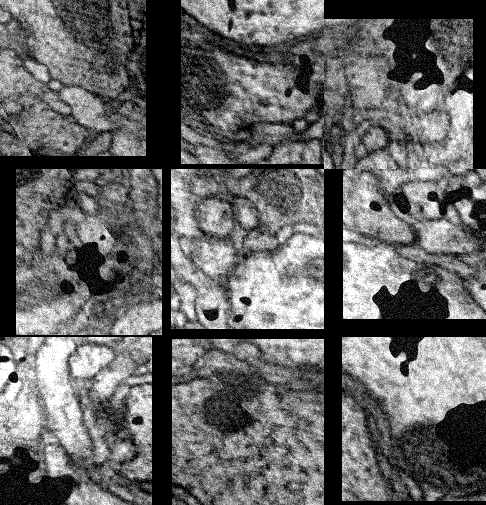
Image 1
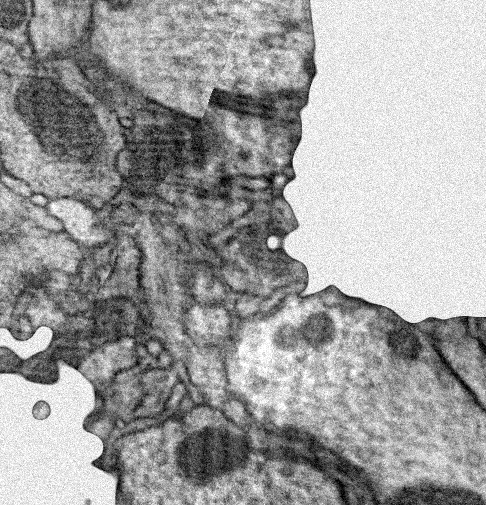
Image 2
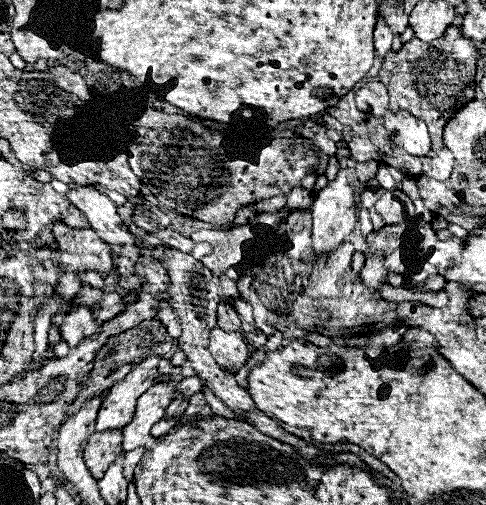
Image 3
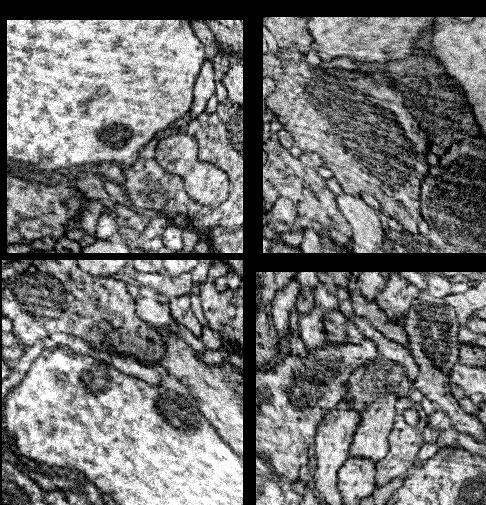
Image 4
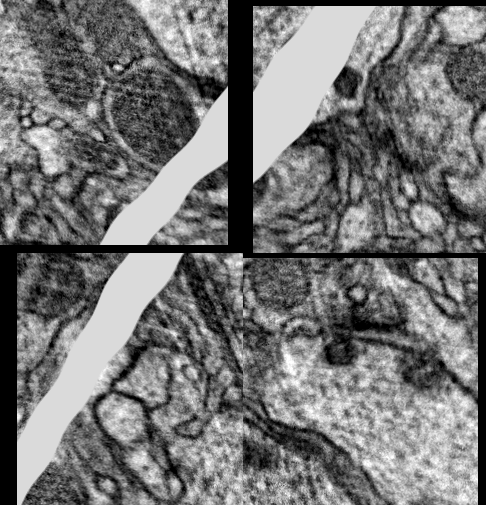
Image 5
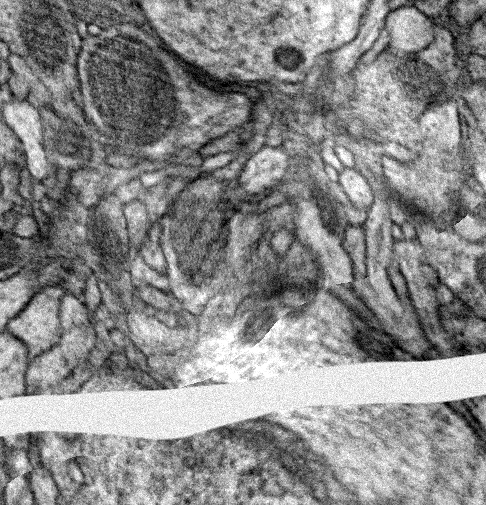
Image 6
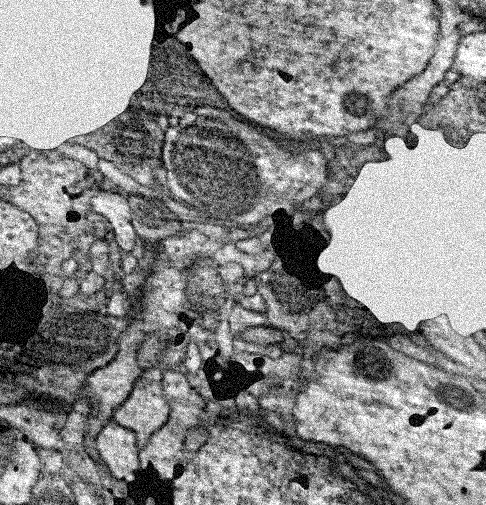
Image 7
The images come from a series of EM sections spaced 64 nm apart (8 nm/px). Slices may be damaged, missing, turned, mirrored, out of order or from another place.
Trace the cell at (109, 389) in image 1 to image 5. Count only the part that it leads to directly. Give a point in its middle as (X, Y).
(152, 478)

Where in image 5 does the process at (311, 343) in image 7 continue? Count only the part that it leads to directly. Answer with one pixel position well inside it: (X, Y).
(297, 326)

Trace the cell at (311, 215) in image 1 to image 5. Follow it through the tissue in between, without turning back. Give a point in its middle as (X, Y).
(279, 289)

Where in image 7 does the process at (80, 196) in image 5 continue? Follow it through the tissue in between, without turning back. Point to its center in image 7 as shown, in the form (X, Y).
(184, 250)

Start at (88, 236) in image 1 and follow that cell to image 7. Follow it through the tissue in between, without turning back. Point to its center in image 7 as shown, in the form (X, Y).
(91, 282)

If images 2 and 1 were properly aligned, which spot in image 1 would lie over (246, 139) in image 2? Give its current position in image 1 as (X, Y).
(264, 88)

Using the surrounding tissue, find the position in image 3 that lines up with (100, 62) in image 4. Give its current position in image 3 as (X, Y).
(300, 34)

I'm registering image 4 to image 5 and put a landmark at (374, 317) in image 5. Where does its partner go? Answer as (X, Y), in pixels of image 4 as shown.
(132, 349)

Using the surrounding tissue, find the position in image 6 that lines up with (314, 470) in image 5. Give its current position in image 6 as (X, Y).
(266, 460)

